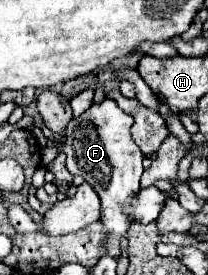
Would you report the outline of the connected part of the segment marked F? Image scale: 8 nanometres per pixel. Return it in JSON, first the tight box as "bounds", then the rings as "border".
{"bounds":[63,99,143,237],"border":[[[103,99],[101,103],[93,103],[83,115],[75,117],[69,125],[67,125],[67,135],[63,141],[63,153],[67,155],[67,169],[73,175],[81,175],[99,195],[101,199],[101,221],[107,227],[107,233],[113,233],[117,237],[123,237],[125,231],[129,229],[129,219],[125,217],[121,205],[133,197],[133,193],[137,193],[141,189],[139,179],[143,175],[143,153],[141,149],[135,145],[133,137],[131,137],[131,125],[133,125],[133,117],[123,113],[115,101],[111,99]]]}

